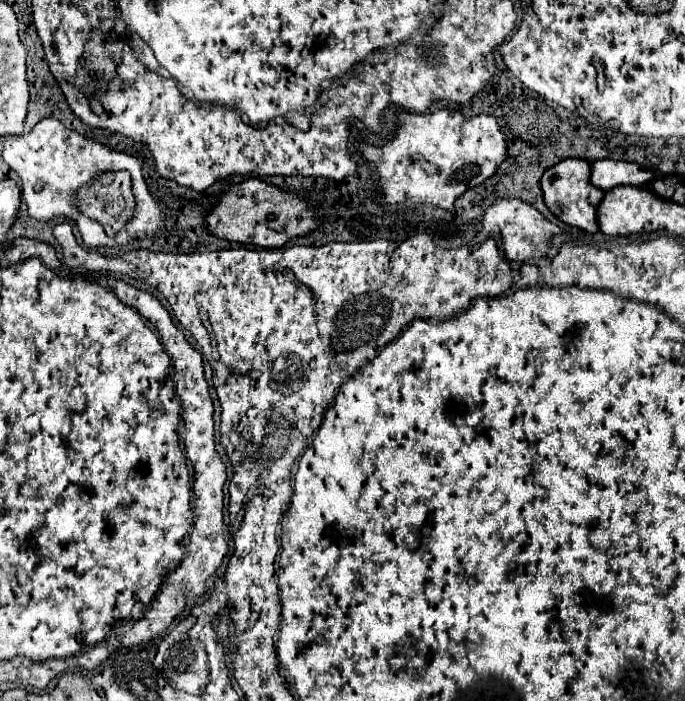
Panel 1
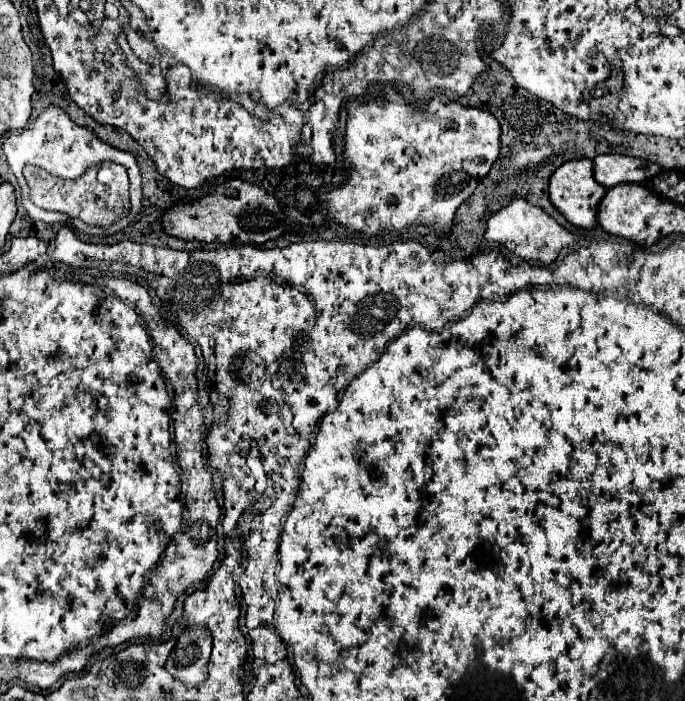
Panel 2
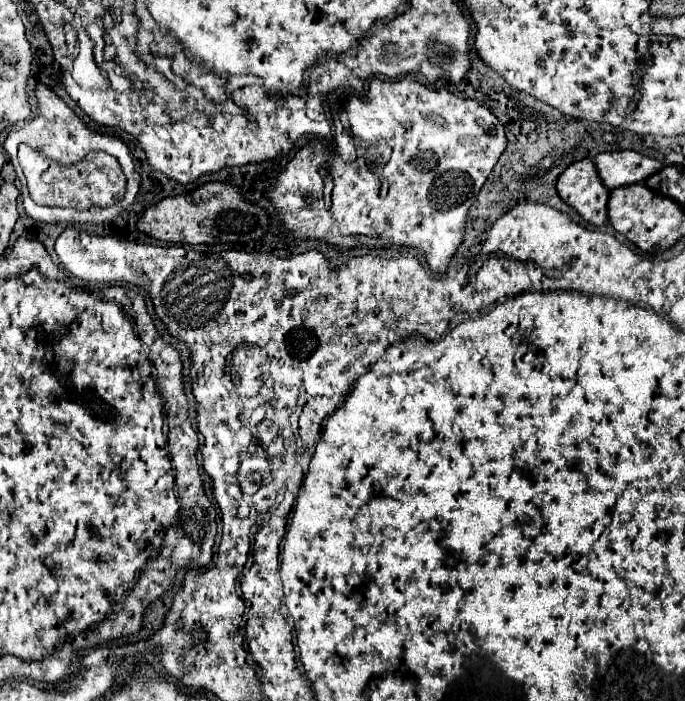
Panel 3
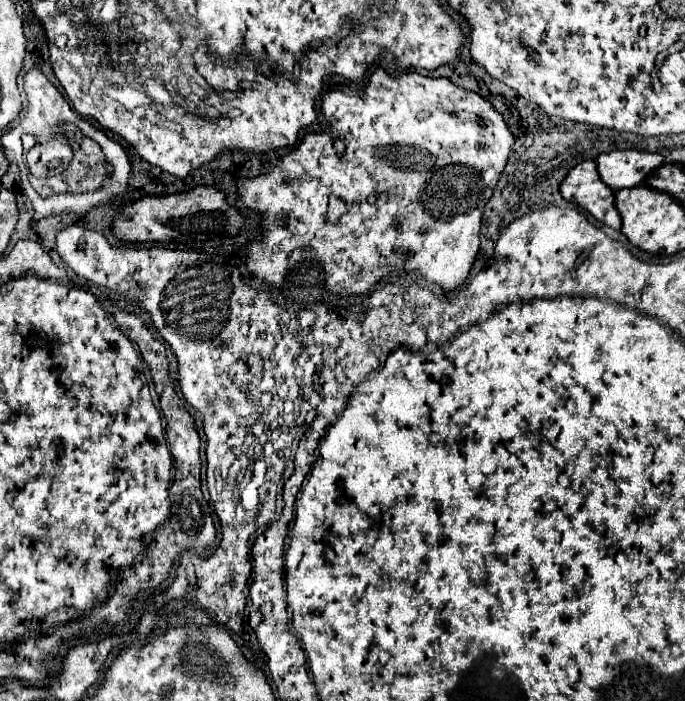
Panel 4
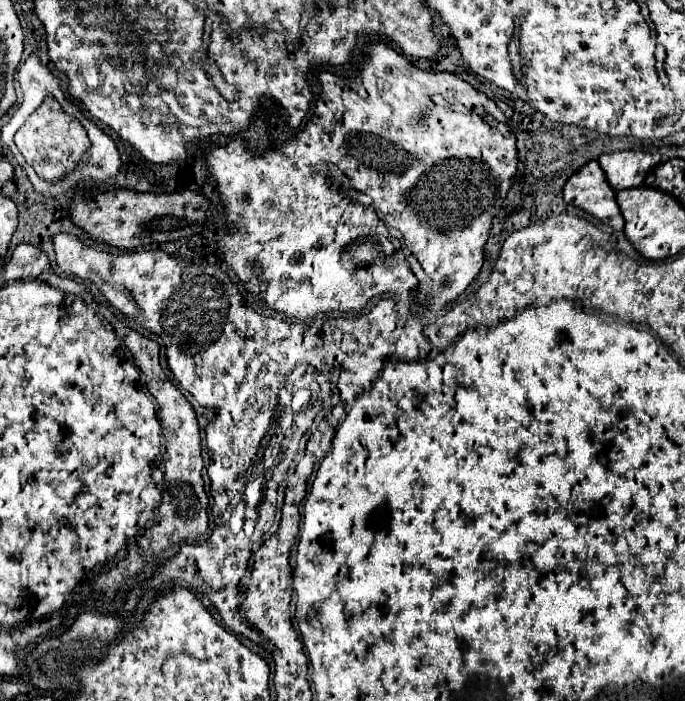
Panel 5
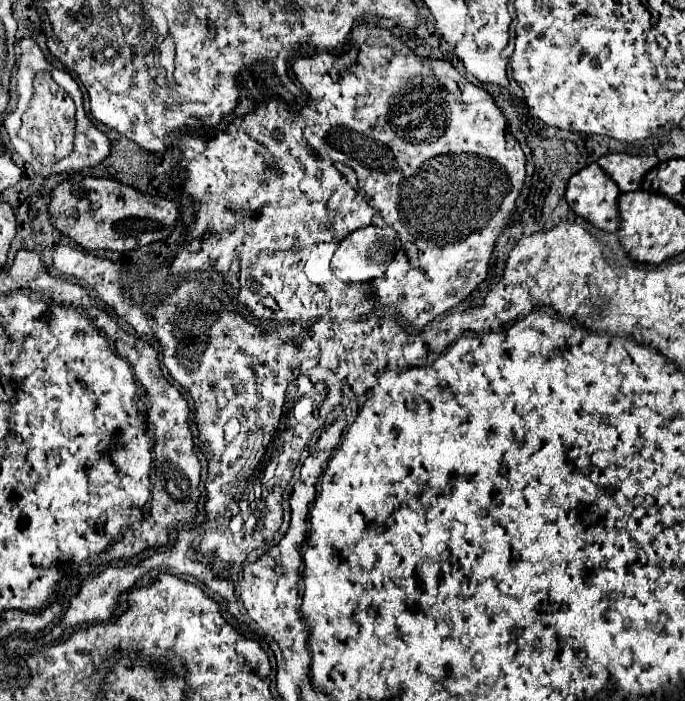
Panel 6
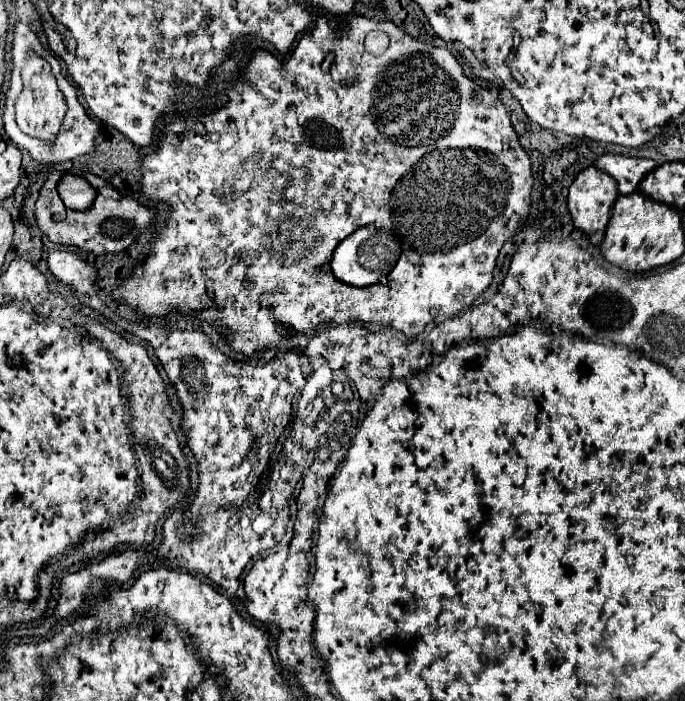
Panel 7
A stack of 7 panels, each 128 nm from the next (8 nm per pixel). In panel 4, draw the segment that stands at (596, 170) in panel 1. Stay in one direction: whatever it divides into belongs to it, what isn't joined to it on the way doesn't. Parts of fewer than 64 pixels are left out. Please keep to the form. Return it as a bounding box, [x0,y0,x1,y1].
[596,150,662,190]

